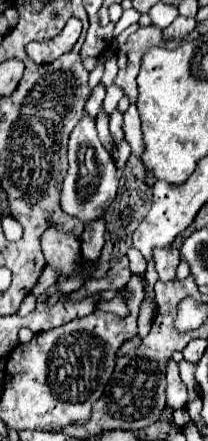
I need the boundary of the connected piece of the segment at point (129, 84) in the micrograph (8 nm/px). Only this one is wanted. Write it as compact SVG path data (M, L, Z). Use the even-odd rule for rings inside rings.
M142 27L134 35L128 37L128 41L116 52L119 72L114 80L118 87L124 89L124 93L130 97L130 101L136 101L136 77L140 71L142 57L152 47L162 47L162 35L158 27Z

